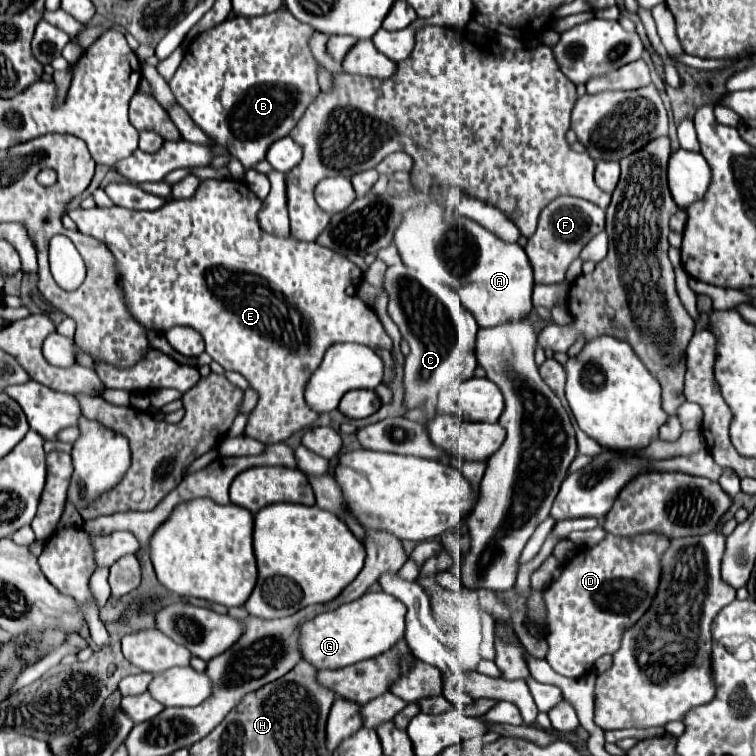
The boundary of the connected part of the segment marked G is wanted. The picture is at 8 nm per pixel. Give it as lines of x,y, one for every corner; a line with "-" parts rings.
368,592
350,604
342,604
332,612
318,614
316,618
304,622
300,626
298,650
302,658
312,664
316,670
338,670
360,660
374,658
384,650
390,650
404,636
404,616
406,606
386,594
386,592

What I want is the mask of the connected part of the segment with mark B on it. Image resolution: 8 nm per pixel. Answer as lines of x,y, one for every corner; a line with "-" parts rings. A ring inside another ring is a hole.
276,10
254,18
234,16
204,30
188,44
168,86
176,102
216,144
224,146
234,158
238,158
244,168
252,168
256,162
266,158
266,150
272,142
290,134
308,104
320,92
316,60
308,46
312,32
312,26
298,22
288,10

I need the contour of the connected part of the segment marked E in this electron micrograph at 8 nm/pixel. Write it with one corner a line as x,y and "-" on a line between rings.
202,180
192,198
184,198
184,200
170,198
170,200
166,200
166,204
160,210
128,210
128,208
112,206
112,208
92,208
92,210
70,210
68,216
78,224
78,230
82,234
104,242
106,248
112,252
114,266
116,266
116,272
120,276
120,286
122,286
122,292
124,292
126,308
128,308
128,312
132,314
134,320
138,320
148,330
156,330
156,332
166,332
172,326
192,326
194,330
198,330
202,334
204,344
206,344
206,352
212,356
212,360
216,360
224,370
234,370
234,372
242,374
248,380
250,388
258,392
258,404
248,416
248,424
246,424
244,434
250,436
250,438
256,438
264,444
276,444
276,442
284,442
286,438
290,438
298,430
310,428
314,424
314,420
318,418
318,414
314,414
314,410
310,410
306,406
304,386
310,380
310,374
314,374
314,370
320,366
326,350
332,344
336,344
336,342
356,342
356,344
364,344
368,348
392,350
392,340
386,334
386,330
382,328
382,322
378,320
378,316
362,300
346,294
346,288
354,286
356,284
354,280
358,276
362,276
358,266
354,262
350,262
346,256
340,256
338,252
326,250
324,246
318,246
314,242
298,242
292,236
278,238
278,236
272,236
272,234
266,234
266,232
256,234
258,204
262,204
262,202
252,194
248,184
244,184
244,182

